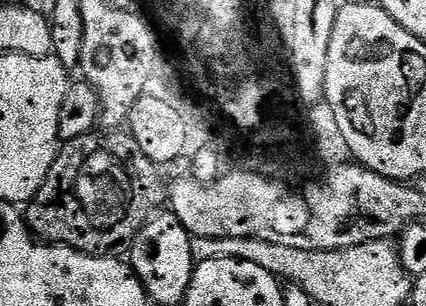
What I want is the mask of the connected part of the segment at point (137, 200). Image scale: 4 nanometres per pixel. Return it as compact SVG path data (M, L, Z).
M128 133L98 134L76 137L59 146L52 169L25 208L24 218L31 232L38 237L43 235L47 244L72 247L86 255L118 257L133 244L134 238L161 208L158 206L167 202L168 187L165 182L162 184L159 164L144 157L140 145Z

